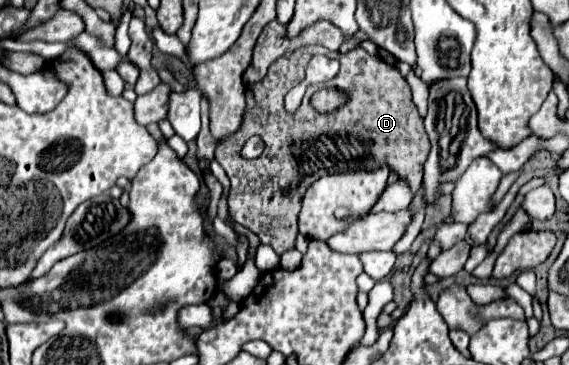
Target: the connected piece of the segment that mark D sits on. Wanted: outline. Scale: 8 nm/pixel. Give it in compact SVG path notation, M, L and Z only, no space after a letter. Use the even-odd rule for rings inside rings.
M304 46L286 54L270 66L264 80L246 86L246 110L240 128L216 142L214 156L232 182L228 212L234 222L248 226L254 234L258 234L262 244L272 246L276 254L284 254L296 244L302 196L308 186L320 178L320 170L340 174L360 170L368 172L388 166L404 178L408 186L412 186L412 194L418 194L422 186L422 164L430 152L430 142L422 122L424 120L412 102L410 86L398 68L372 58L362 48L338 54L326 50L324 46ZM322 52L326 52L328 58L340 60L340 72L326 84L310 84L298 112L288 114L284 110L286 92L304 80L308 62L314 54ZM322 86L346 86L350 102L334 114L318 114L310 106L310 96ZM254 134L264 140L266 148L256 160L246 160L240 156L240 150Z

